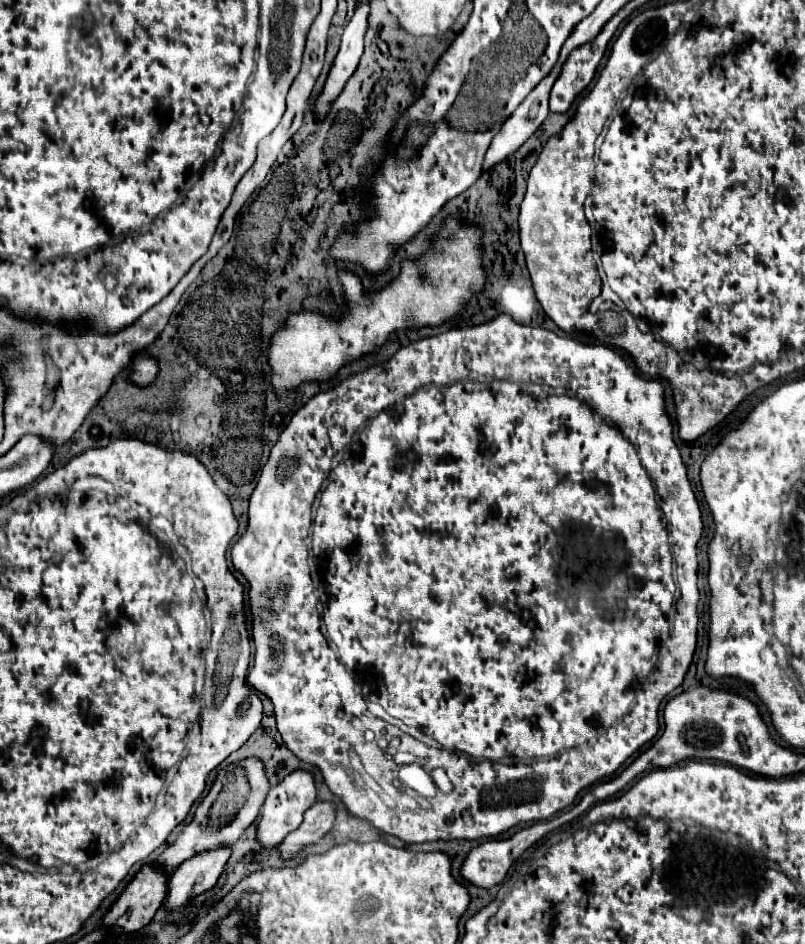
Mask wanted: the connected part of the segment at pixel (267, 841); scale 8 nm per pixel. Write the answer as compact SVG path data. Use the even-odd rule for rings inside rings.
M298 769L292 771L282 783L274 785L266 797L262 807L262 819L258 823L258 839L264 847L274 847L280 843L290 831L294 831L302 823L302 815L316 803L316 781L310 771Z

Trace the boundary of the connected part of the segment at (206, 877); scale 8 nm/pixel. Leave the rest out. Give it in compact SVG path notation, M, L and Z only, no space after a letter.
M222 845L216 849L210 849L206 853L194 855L190 861L186 859L170 877L170 889L166 903L170 909L182 907L186 901L190 901L194 895L208 891L216 885L226 861L230 859L232 847Z

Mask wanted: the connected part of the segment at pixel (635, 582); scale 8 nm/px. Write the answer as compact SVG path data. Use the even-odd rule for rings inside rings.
M500 315L494 321L478 327L450 329L440 335L410 343L408 347L402 347L388 363L344 379L334 389L318 393L310 403L296 411L278 443L274 445L266 467L262 469L260 481L250 497L248 519L250 521L246 535L232 547L234 567L250 583L250 607L254 617L252 635L256 657L254 667L248 675L248 683L272 699L276 725L284 743L290 747L290 751L294 751L298 759L312 763L322 771L326 785L336 797L342 799L346 809L356 817L368 819L376 829L388 835L396 835L408 843L494 837L524 821L550 819L554 813L572 805L582 789L594 785L602 777L614 775L636 751L640 751L642 745L656 737L660 727L660 703L682 683L692 663L698 625L696 539L700 539L702 533L700 507L694 497L691 482L688 481L680 449L672 439L672 423L664 411L664 387L660 381L642 379L632 367L628 367L618 351L604 345L584 345L568 337L558 337L546 329L520 325L508 315ZM500 379L526 379L530 383L506 383ZM650 479L654 479L658 495L666 499L662 501L666 503L662 509L656 503L656 491ZM608 533L618 545L608 547L606 555L606 551L602 551L602 539L606 539ZM674 561L678 565L678 585L672 577ZM346 670L354 675L355 685L362 683L362 687L348 687L350 683ZM434 689L440 693L440 701L434 701L434 697L430 697Z

